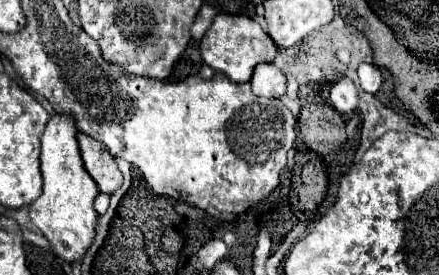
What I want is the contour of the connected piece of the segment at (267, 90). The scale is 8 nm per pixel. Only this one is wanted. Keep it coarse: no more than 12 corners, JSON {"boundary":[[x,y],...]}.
{"boundary":[[261,63],[251,77],[255,95],[285,95],[285,75]]}

